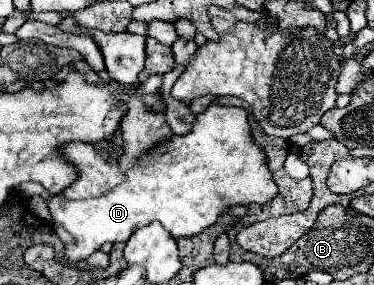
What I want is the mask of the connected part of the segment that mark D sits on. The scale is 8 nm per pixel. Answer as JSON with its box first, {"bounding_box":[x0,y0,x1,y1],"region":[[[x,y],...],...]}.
{"bounding_box":[47,103,277,263],"region":[[[211,103],[203,113],[199,113],[193,129],[187,135],[173,135],[169,141],[159,143],[153,151],[149,151],[149,155],[145,155],[145,159],[141,159],[139,167],[129,169],[125,175],[125,183],[93,199],[71,201],[59,195],[49,197],[47,207],[53,221],[63,225],[75,237],[73,245],[65,245],[65,257],[69,263],[87,259],[103,243],[125,243],[135,229],[153,221],[159,221],[175,239],[191,237],[211,227],[221,213],[229,211],[229,207],[251,203],[265,205],[277,195],[277,185],[273,181],[273,173],[269,171],[267,155],[251,135],[247,111],[241,107],[225,107],[219,103]]]}

